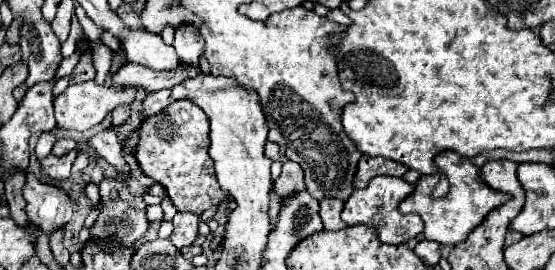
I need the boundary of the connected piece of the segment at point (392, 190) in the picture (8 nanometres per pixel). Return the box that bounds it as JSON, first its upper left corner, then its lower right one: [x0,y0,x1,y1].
[341,176,423,244]

